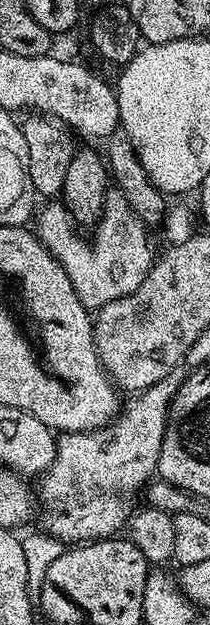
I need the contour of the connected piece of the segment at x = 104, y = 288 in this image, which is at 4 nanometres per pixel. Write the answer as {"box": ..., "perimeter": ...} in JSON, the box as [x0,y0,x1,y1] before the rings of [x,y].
{"box":[36,186,156,310],"perimeter":[[[114,186],[107,191],[106,203],[102,206],[102,215],[93,229],[94,241],[89,244],[78,237],[79,229],[70,219],[70,212],[61,202],[50,202],[42,213],[39,211],[36,235],[42,244],[60,262],[68,274],[80,302],[87,310],[97,310],[116,298],[132,294],[144,283],[150,268],[154,265],[156,251],[150,245],[147,225],[132,210],[128,198]]]}

